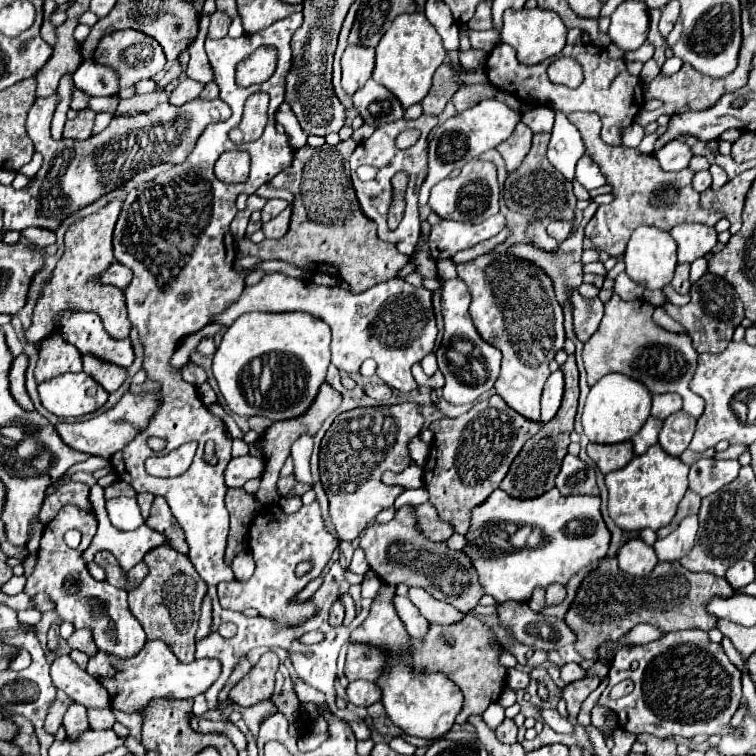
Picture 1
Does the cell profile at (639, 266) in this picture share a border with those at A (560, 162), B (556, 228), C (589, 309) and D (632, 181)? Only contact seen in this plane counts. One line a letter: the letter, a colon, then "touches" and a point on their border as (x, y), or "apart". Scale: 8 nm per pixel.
A: apart
B: apart
C: apart
D: touches (639, 227)

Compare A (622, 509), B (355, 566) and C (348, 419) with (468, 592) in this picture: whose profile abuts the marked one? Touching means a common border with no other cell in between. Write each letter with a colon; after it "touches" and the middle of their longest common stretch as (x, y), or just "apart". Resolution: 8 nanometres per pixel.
A: apart
B: touches (365, 556)
C: touches (365, 529)

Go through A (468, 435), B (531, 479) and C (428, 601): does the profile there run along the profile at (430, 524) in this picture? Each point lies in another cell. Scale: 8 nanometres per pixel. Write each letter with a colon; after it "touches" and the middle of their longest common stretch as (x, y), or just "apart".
A: touches (439, 517)
B: apart
C: apart

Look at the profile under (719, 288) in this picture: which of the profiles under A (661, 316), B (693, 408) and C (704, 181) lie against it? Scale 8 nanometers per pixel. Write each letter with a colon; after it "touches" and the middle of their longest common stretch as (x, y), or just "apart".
A: touches (673, 318)
B: touches (692, 341)
C: apart

